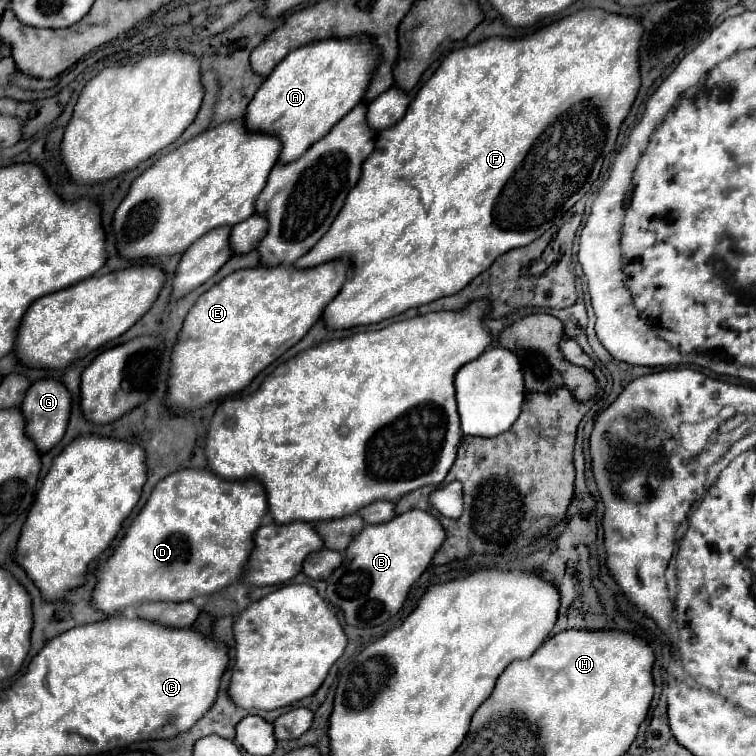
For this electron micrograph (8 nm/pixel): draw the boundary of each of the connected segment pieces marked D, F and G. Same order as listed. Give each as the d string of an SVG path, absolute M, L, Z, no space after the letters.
M181 469L177 473L171 473L169 477L165 477L163 481L159 481L151 493L151 497L147 499L145 507L139 511L139 515L131 521L125 537L119 541L119 545L113 549L113 553L109 555L109 559L105 559L99 569L97 569L97 585L93 591L93 599L91 605L105 613L107 617L115 617L121 615L125 607L133 607L139 603L147 603L147 601L167 601L167 603L183 603L183 601L193 601L199 595L211 595L227 585L231 585L233 581L239 581L243 575L243 565L249 559L249 553L253 549L253 533L255 529L261 525L263 517L267 513L267 497L265 497L265 489L257 483L257 481L225 481L219 479L217 475L213 475L207 469Z
M581 9L573 15L553 21L523 37L513 37L513 39L489 37L479 41L477 45L465 49L463 47L453 49L445 57L441 67L435 71L435 75L419 89L405 117L399 123L379 131L375 141L375 151L363 163L361 179L353 187L351 195L347 197L347 203L343 205L343 211L339 211L339 219L335 219L331 231L327 231L327 235L319 241L319 247L315 247L315 251L309 251L307 255L303 255L303 259L295 261L295 267L315 267L331 259L349 257L355 265L353 273L345 281L339 295L325 309L323 319L327 327L347 329L355 325L379 323L381 319L395 317L411 307L427 305L435 299L453 295L463 287L467 287L485 269L489 269L499 255L517 247L525 247L537 237L541 237L547 229L551 229L561 219L561 215L565 215L591 189L593 181L599 177L603 159L615 149L619 127L629 115L641 87L641 75L639 75L641 37L643 37L643 23L635 15L629 17L629 15L607 13L603 9Z
M43 377L43 379L37 379L29 387L21 409L23 409L23 415L25 415L25 423L27 423L27 427L25 427L27 435L35 441L39 451L45 453L51 447L55 447L65 435L69 415L71 415L71 393L61 381L51 379L51 377Z

